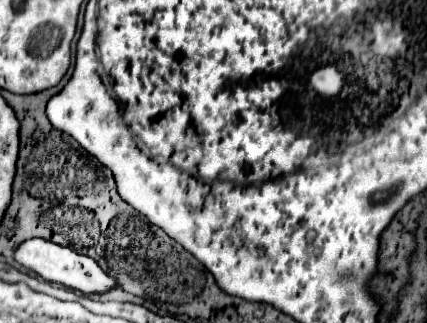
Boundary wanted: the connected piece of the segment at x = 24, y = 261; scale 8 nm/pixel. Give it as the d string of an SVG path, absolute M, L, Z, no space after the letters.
M32 238L32 240L26 240L24 244L20 244L14 252L14 258L16 262L20 262L22 266L26 266L28 270L34 270L38 276L42 276L44 280L48 282L58 282L66 288L72 288L72 290L80 290L84 294L104 294L112 288L116 288L116 280L110 278L100 266L96 260L92 260L90 256L84 256L84 254L78 254L66 246L58 246L54 242L48 242L48 240L42 240L42 238Z

